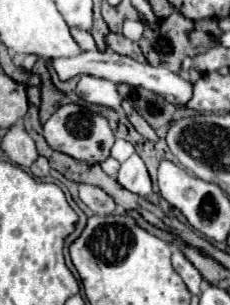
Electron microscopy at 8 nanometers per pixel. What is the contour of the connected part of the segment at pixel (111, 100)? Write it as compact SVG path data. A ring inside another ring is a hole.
M83 74L83 76L79 76L75 92L85 102L109 106L109 108L115 108L115 110L121 108L121 96L117 94L117 84L113 84L105 78L95 78L95 76Z

